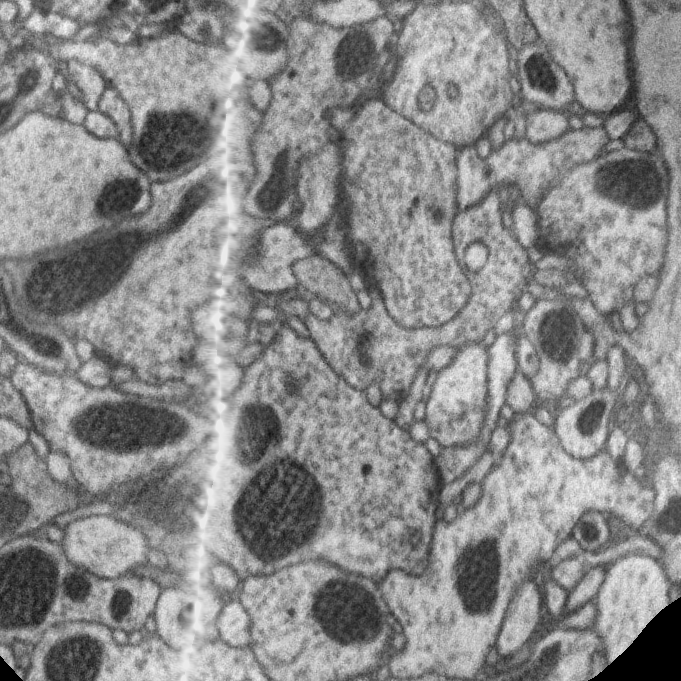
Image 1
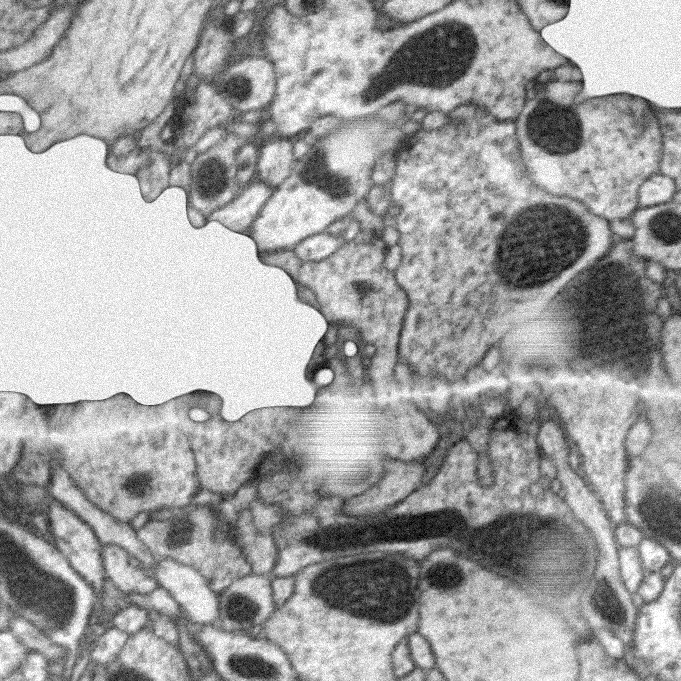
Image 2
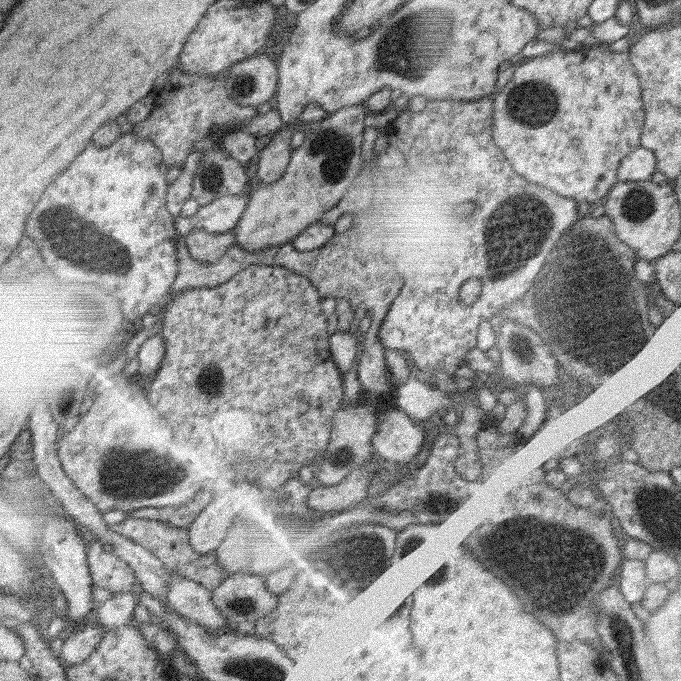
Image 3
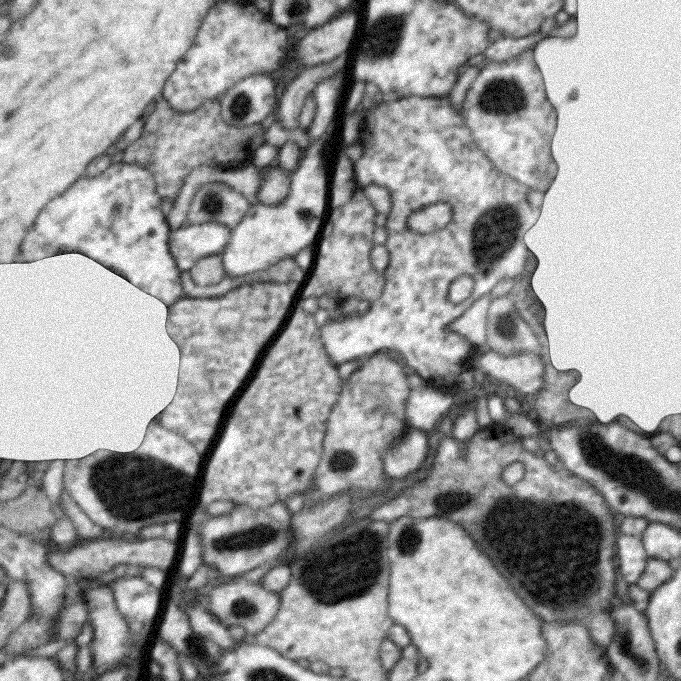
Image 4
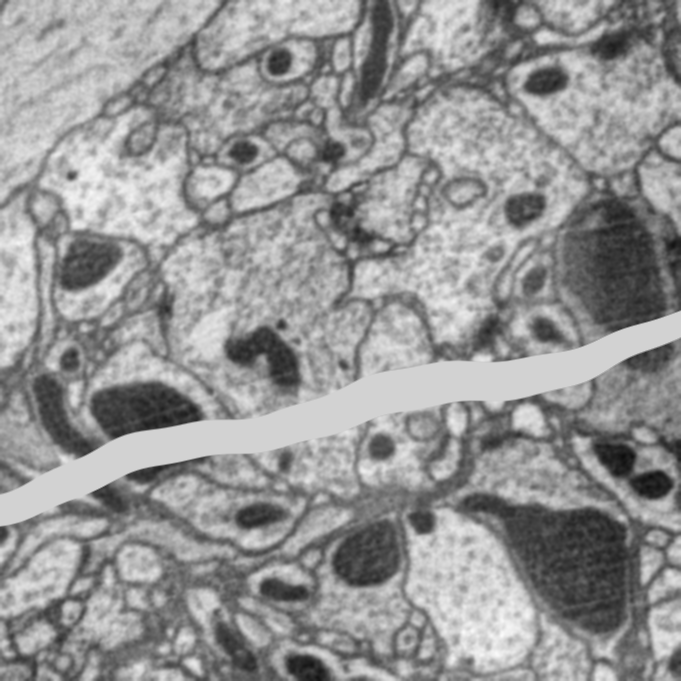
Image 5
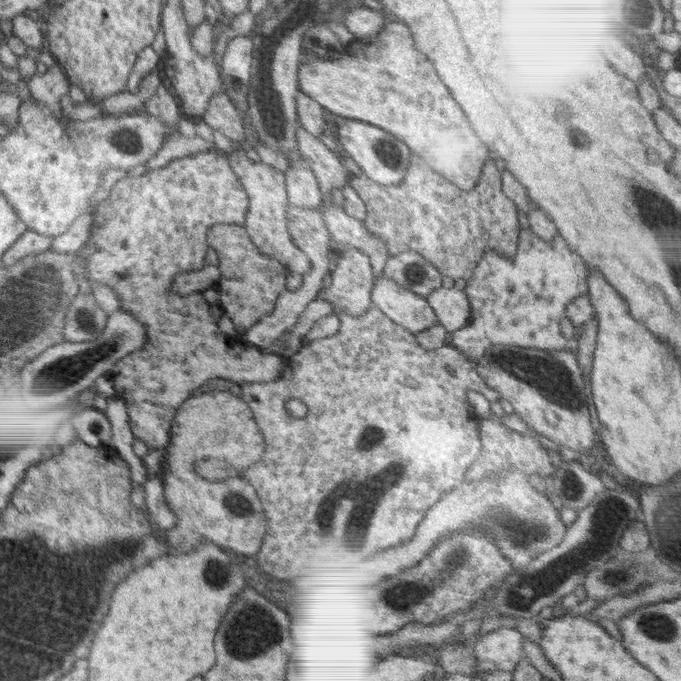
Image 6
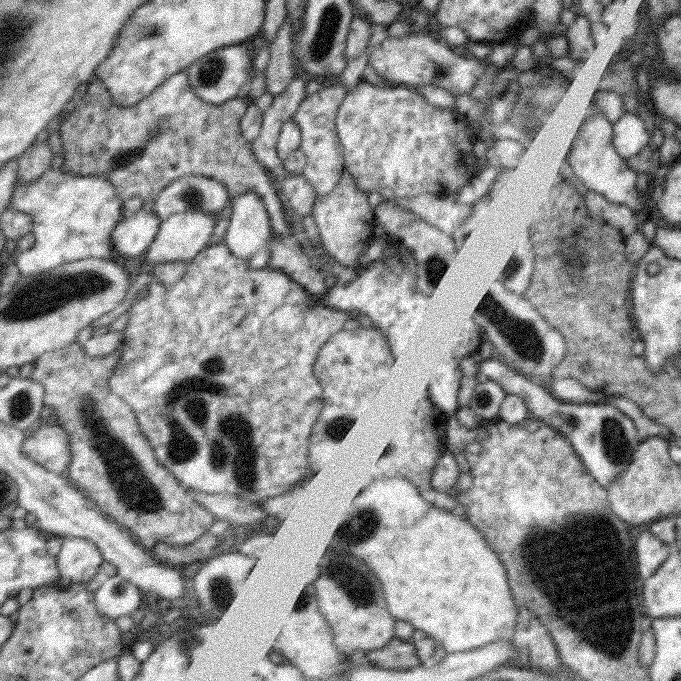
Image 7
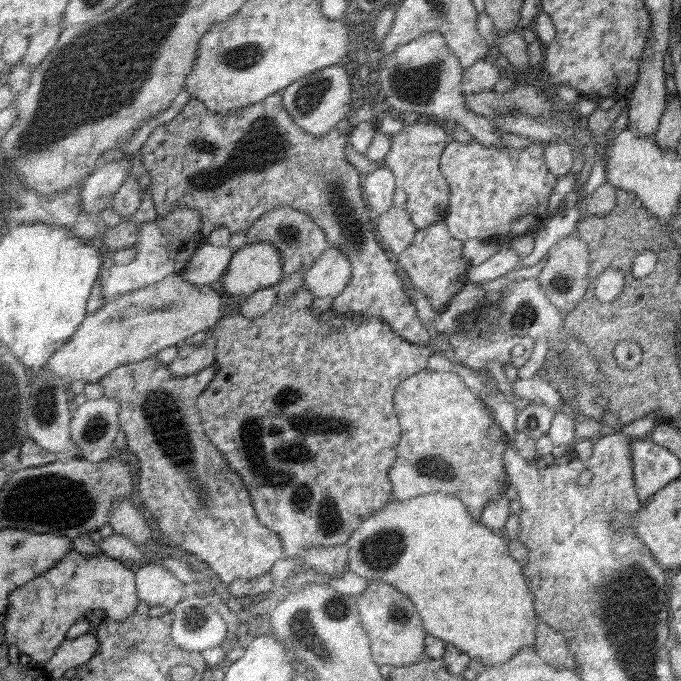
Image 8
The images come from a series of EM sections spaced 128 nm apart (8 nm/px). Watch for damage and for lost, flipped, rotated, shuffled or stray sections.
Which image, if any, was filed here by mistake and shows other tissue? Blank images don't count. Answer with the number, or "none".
none

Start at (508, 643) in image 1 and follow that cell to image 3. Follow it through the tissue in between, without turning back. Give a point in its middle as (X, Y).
(368, 10)

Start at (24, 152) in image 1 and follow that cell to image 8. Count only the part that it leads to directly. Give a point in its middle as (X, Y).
(470, 593)

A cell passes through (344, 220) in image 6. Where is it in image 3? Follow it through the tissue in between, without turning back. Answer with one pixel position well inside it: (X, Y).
(180, 191)

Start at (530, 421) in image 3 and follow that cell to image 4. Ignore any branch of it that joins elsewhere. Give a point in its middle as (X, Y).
(525, 372)

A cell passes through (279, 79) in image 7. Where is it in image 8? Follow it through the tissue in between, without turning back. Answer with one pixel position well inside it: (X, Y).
(439, 0)

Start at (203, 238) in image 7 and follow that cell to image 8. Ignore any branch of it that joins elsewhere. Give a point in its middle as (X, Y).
(254, 268)

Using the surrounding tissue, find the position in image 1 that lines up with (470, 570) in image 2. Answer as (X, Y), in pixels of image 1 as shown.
(110, 218)

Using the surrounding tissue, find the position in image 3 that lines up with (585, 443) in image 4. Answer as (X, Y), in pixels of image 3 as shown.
(604, 471)

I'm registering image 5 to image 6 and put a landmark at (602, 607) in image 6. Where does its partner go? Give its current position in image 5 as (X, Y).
(49, 523)

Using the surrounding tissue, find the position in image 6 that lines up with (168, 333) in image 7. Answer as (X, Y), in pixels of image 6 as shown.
(422, 405)

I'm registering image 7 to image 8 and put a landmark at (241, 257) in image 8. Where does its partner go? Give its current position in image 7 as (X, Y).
(153, 237)

